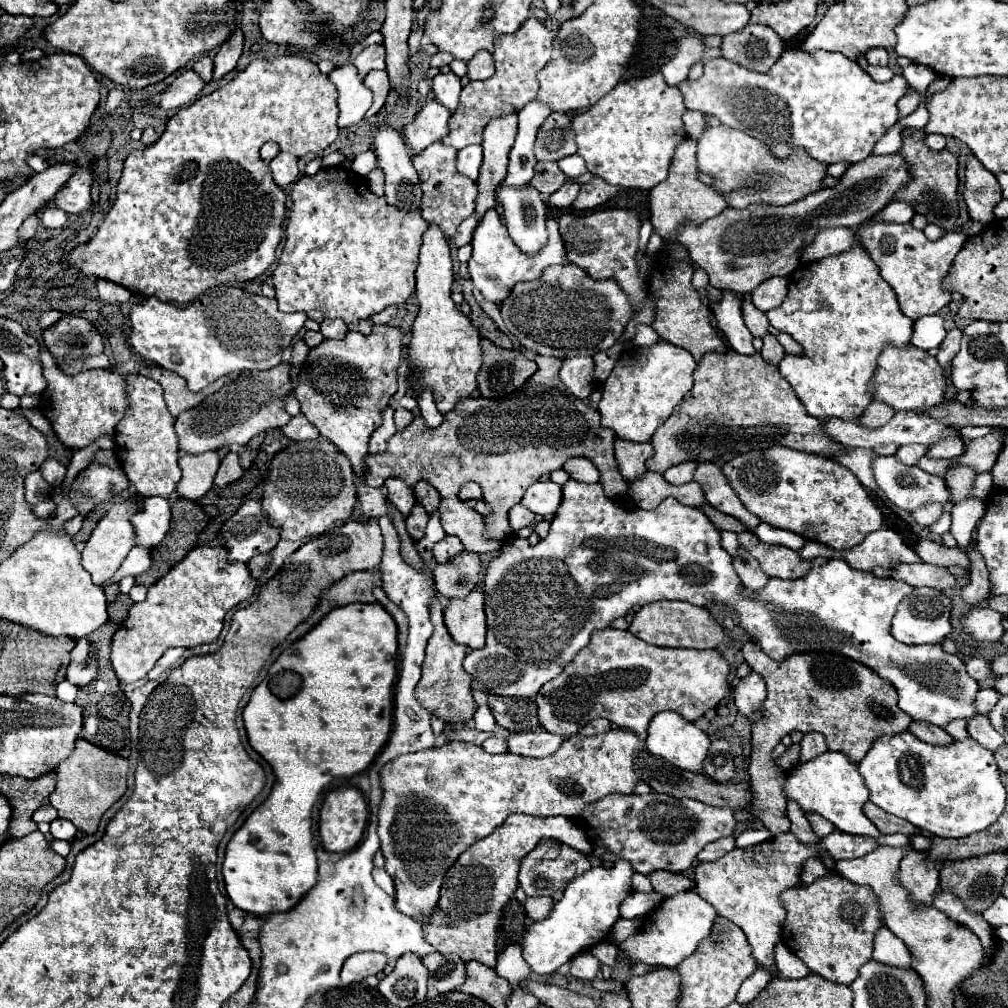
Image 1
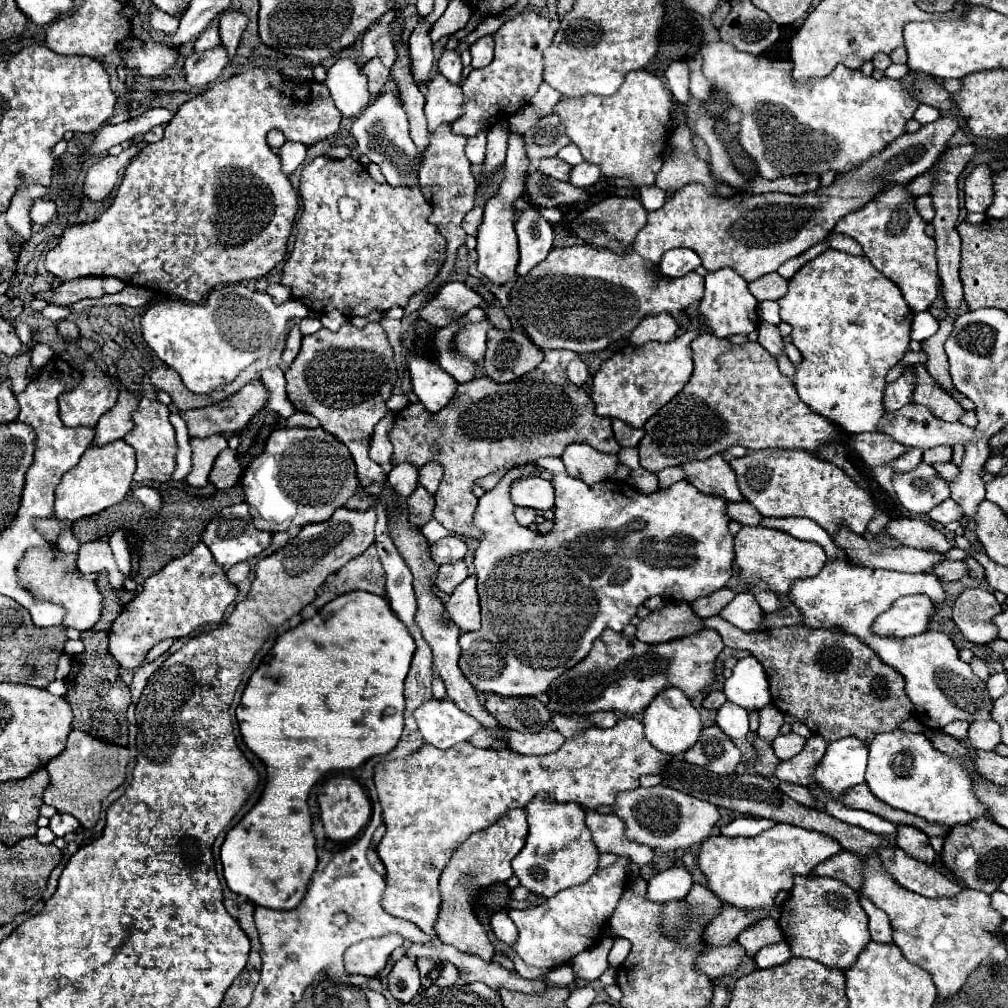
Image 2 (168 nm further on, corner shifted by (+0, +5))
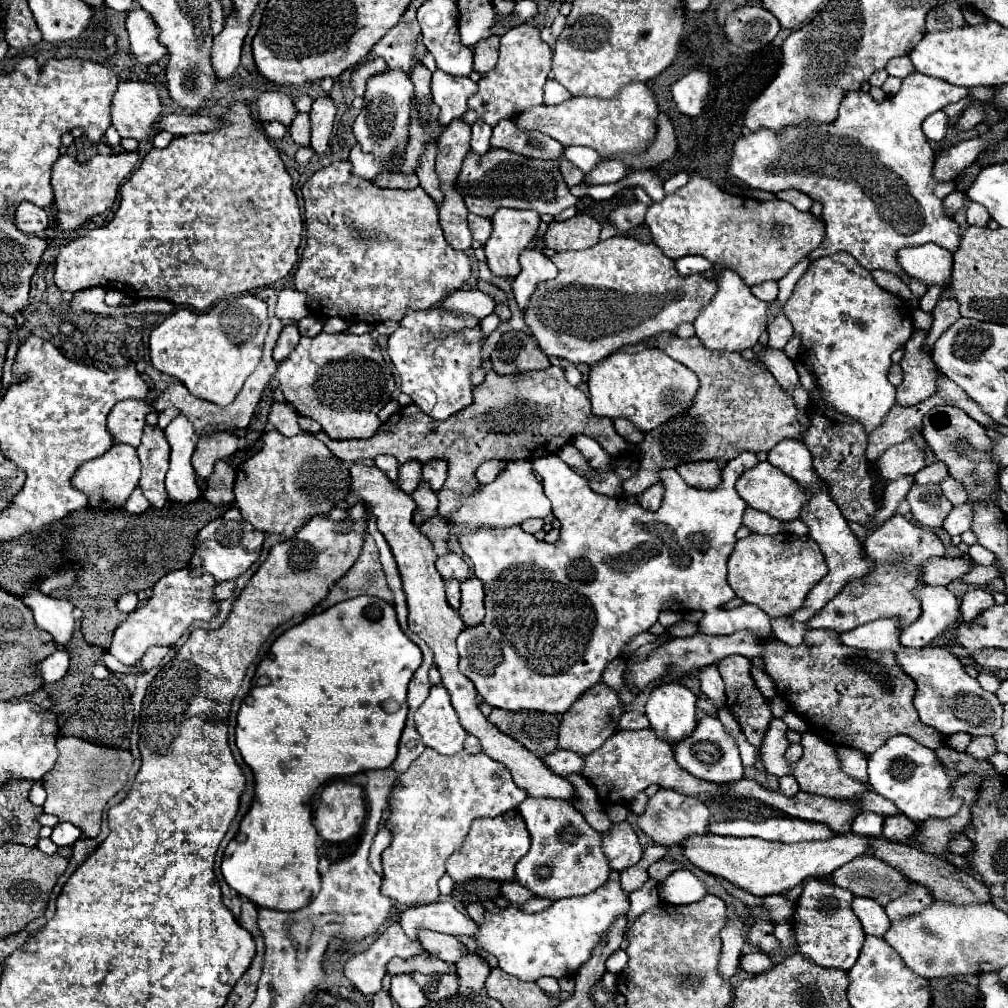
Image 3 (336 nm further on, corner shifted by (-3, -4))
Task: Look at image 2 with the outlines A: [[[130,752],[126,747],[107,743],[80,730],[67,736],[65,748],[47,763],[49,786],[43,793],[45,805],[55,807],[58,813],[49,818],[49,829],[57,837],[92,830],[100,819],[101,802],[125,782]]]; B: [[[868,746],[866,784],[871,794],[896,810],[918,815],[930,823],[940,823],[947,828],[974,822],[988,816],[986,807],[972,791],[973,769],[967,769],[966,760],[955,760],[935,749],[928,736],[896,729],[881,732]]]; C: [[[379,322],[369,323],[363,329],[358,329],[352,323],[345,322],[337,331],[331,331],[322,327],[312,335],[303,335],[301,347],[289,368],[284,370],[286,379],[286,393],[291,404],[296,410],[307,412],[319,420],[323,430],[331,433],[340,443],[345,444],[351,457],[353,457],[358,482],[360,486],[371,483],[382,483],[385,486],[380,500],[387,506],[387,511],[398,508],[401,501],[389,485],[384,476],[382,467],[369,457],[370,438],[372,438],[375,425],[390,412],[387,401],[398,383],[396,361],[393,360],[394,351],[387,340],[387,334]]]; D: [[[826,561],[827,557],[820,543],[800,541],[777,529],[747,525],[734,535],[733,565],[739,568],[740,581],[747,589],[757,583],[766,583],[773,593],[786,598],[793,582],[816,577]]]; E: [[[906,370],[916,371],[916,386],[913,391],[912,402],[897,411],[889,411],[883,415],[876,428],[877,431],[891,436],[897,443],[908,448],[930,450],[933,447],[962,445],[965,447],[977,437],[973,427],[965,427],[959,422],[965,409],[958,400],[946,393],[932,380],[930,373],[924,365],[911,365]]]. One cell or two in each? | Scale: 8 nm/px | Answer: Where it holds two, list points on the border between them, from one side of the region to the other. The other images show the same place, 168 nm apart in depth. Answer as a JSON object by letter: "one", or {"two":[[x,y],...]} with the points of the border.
{"A":{"two":[[58,813],[71,814],[81,828]]},"B":"one","C":"one","D":"one","E":{"two":[[912,402],[924,405],[936,418],[940,418],[943,421],[958,422]]}}

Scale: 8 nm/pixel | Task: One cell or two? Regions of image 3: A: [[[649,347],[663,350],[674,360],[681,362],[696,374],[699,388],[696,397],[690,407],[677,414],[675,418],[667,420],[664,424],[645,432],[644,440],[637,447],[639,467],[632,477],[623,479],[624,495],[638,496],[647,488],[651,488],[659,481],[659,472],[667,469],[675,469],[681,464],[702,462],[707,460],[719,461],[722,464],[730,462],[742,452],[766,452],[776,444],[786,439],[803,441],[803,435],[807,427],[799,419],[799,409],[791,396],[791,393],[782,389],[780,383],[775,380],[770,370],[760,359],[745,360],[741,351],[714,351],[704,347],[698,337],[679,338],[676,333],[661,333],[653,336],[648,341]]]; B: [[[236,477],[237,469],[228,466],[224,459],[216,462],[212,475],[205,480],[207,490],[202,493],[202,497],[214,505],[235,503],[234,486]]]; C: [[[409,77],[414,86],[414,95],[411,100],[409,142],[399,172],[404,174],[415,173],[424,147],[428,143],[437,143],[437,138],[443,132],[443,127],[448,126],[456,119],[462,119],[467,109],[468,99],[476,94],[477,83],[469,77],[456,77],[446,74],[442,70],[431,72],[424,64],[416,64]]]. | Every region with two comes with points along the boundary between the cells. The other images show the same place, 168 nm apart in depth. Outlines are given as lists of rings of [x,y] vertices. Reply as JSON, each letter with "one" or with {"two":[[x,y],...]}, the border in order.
{"A":"one","B":"one","C":{"two":[[433,73],[430,78],[430,94],[439,112],[437,121],[443,126]]}}

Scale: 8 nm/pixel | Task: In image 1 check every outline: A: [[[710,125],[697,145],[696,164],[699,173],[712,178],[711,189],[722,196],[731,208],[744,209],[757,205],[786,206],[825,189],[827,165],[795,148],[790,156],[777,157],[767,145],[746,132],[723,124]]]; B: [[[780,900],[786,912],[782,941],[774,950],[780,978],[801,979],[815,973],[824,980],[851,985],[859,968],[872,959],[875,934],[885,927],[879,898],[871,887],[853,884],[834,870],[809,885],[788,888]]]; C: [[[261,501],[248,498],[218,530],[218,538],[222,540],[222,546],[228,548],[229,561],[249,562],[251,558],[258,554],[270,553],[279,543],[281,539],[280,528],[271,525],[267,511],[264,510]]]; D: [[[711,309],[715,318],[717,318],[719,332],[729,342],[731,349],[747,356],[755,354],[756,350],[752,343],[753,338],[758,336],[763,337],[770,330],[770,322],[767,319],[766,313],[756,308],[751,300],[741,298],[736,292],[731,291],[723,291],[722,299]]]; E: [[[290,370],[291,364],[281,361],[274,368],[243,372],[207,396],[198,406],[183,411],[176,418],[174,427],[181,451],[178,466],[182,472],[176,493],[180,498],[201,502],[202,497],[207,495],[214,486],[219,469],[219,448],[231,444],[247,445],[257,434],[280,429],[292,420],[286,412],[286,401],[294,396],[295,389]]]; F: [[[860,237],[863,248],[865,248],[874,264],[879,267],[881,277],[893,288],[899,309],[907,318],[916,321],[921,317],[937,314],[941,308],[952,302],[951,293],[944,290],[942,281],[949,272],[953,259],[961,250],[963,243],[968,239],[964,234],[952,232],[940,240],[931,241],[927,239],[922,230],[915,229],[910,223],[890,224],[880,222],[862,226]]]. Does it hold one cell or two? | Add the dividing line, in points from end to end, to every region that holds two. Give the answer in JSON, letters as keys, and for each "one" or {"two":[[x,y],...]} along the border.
{"A":"one","B":{"two":[[780,942],[784,943],[812,972]]},"C":"one","D":{"two":[[742,298],[741,315],[746,328],[753,337]]},"E":{"two":[[216,451],[209,450],[196,455],[181,454]]},"F":"one"}

